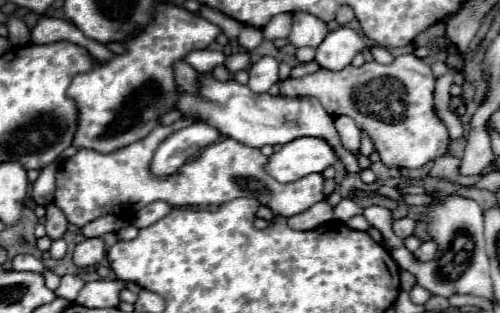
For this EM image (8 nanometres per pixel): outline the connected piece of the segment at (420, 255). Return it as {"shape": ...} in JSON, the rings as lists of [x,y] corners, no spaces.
{"shape":[[[428,240],[428,242],[422,242],[422,246],[416,250],[416,258],[418,260],[432,260],[434,256],[436,256],[436,250],[438,250],[438,246],[436,246],[436,242],[434,240]]]}

